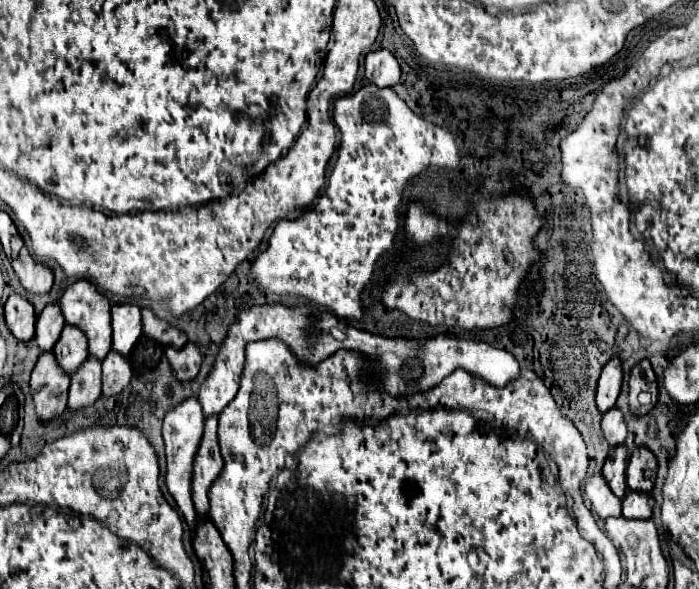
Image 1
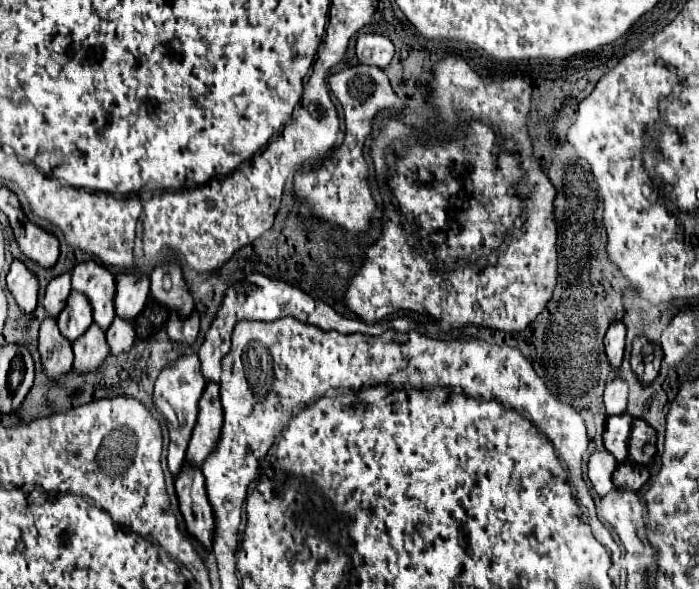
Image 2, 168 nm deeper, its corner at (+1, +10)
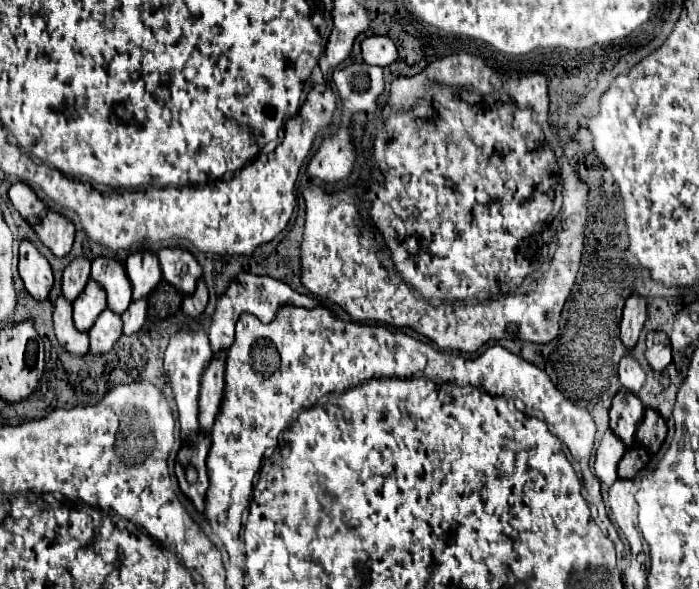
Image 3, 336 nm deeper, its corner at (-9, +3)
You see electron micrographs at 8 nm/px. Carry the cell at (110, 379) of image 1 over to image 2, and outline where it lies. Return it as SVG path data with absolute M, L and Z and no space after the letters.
M115 317L113 325L109 325L109 329L107 329L107 343L111 347L111 353L117 355L123 351L129 351L133 347L133 341L135 341L133 321Z

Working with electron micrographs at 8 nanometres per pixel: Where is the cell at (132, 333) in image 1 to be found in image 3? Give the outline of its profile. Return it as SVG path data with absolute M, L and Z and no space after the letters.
M137 252L125 260L127 276L133 284L133 300L147 298L161 280L161 266L155 254Z

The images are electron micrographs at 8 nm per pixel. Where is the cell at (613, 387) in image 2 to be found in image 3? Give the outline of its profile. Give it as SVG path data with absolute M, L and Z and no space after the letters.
M625 356L619 362L619 382L631 394L637 394L641 390L643 382L645 382L645 372L641 370L641 366L635 358Z

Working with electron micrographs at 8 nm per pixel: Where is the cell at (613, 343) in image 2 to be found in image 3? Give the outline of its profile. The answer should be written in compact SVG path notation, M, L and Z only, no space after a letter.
M633 294L625 302L623 310L623 320L621 320L621 344L631 350L637 344L639 332L647 320L647 310L645 310L645 300L637 294Z

